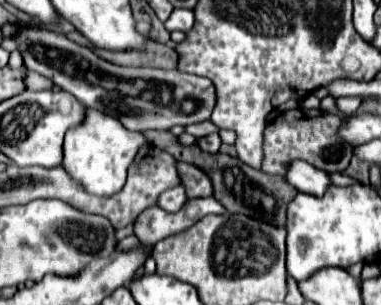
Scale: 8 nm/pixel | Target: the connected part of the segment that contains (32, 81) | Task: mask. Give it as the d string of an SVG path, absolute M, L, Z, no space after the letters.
M27 71L25 83L27 83L27 87L37 87L37 91L41 91L41 89L51 89L51 87L53 87L49 79L45 79L43 75L33 73L33 71Z

